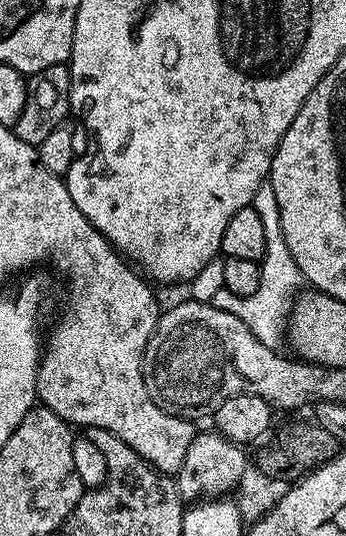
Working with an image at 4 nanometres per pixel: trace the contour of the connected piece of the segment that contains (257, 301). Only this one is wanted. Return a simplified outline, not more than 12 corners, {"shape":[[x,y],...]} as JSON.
{"shape":[[287,255],[260,265],[254,295],[221,289],[210,303],[238,315],[266,347],[279,350],[294,298],[298,263]]}

